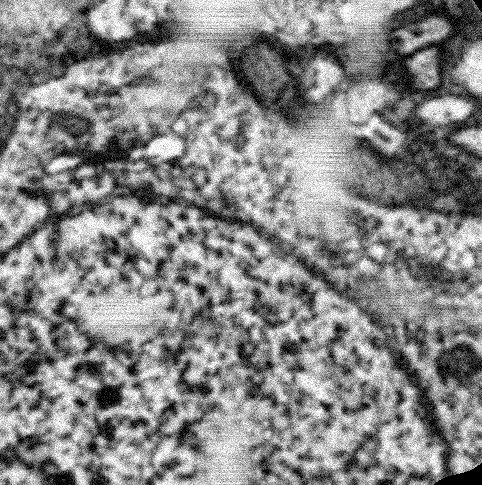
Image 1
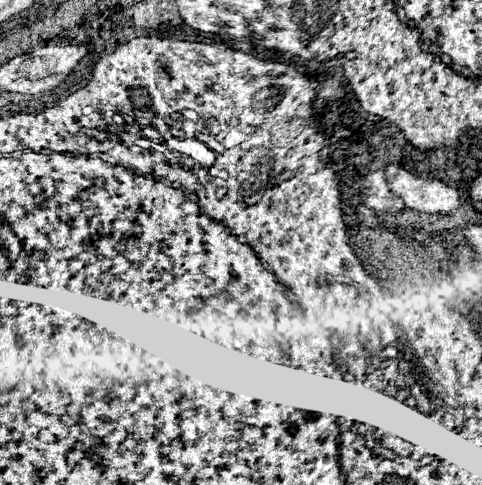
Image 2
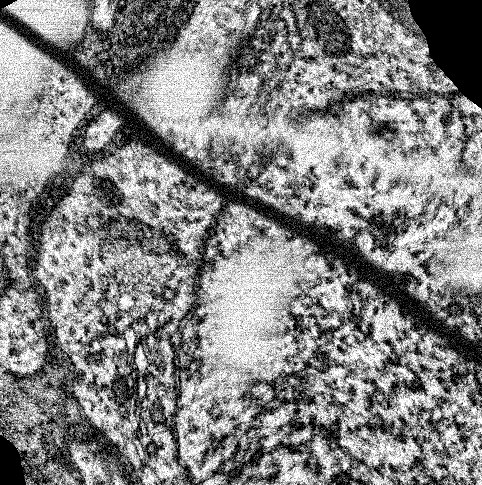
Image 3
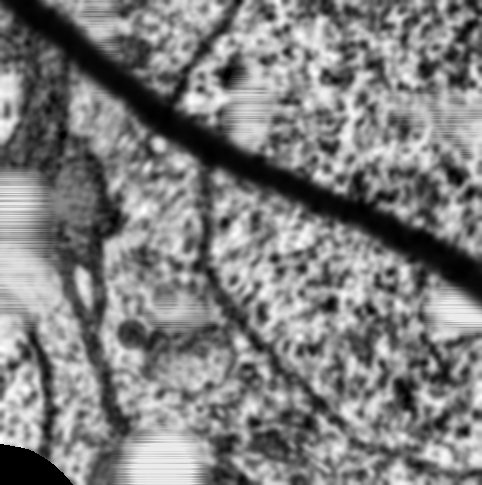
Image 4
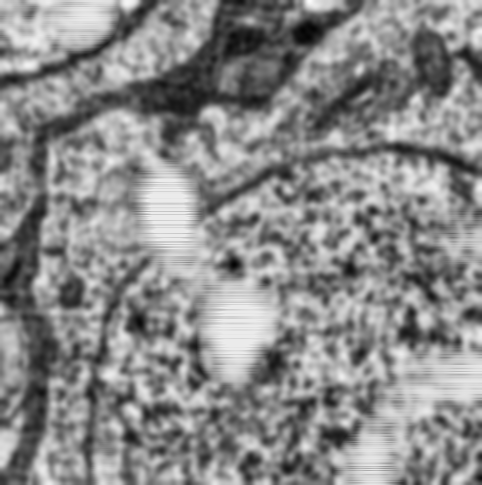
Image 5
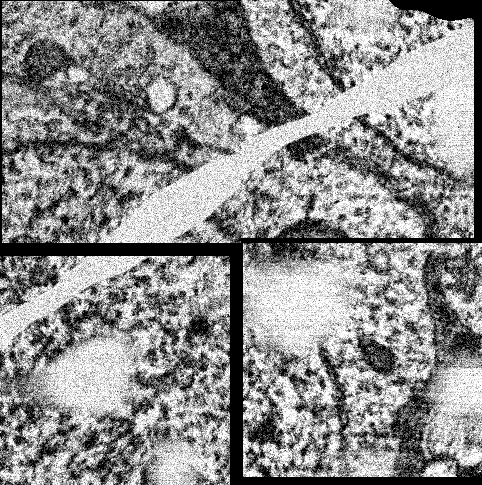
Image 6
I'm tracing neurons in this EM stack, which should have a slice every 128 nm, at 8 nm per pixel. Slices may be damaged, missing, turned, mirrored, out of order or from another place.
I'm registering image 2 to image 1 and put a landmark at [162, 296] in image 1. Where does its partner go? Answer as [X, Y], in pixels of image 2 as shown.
[134, 275]

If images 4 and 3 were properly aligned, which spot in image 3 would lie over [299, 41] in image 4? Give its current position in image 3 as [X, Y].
[458, 160]

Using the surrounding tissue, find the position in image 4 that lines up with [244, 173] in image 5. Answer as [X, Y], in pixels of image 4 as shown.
[176, 222]

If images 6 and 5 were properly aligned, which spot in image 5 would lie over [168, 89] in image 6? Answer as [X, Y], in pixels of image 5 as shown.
[301, 95]

